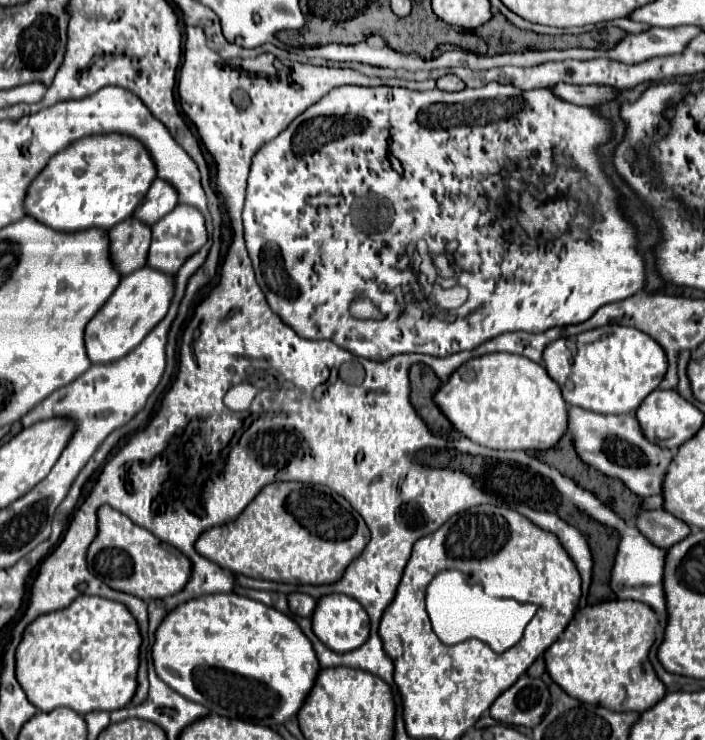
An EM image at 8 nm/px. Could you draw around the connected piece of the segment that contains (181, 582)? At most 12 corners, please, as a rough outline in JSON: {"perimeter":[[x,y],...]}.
{"perimeter":[[109,505],[87,567],[143,601],[179,593],[191,561]]}

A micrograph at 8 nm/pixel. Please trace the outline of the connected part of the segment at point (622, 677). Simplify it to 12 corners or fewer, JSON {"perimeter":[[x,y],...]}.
{"perimeter":[[639,601],[575,611],[543,653],[569,697],[643,713],[665,695]]}

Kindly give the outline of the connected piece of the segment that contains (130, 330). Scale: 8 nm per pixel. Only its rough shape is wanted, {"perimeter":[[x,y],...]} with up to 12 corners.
{"perimeter":[[171,275],[123,277],[87,323],[89,361],[133,351],[165,317]]}

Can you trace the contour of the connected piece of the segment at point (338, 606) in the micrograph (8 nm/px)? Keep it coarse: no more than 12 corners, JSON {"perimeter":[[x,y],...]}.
{"perimeter":[[341,593],[317,599],[311,629],[329,649],[367,641],[369,619]]}

